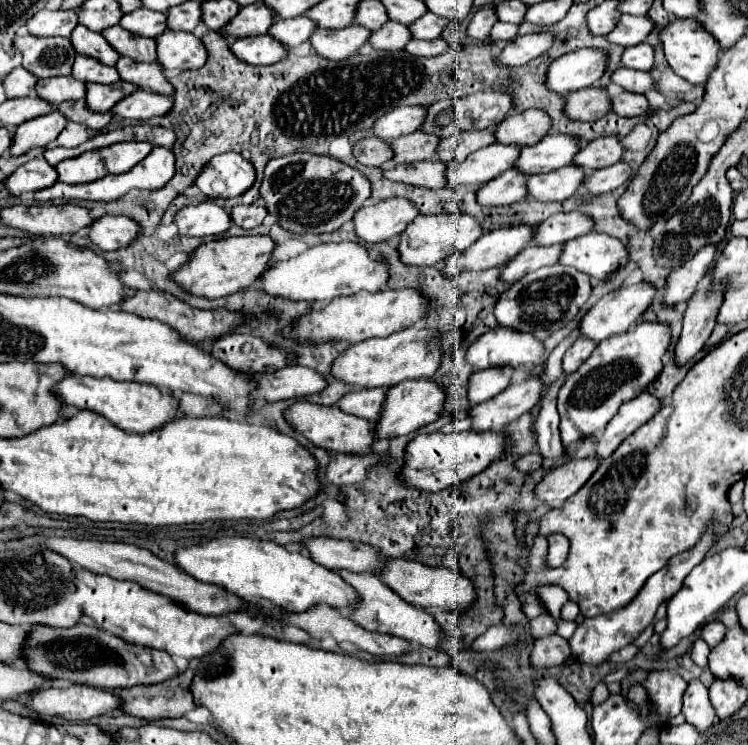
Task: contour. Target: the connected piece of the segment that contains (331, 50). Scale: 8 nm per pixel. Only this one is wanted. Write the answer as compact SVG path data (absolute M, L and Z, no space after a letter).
M351 24L341 30L327 30L317 28L311 36L311 44L315 52L329 60L347 60L349 56L357 54L359 48L369 40L371 30L359 28L357 24Z

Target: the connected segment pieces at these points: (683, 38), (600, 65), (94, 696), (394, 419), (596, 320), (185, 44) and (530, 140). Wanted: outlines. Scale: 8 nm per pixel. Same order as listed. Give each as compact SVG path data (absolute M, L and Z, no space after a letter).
M695 18L675 20L661 32L661 40L663 40L663 48L665 48L665 58L667 58L669 66L675 70L675 74L679 74L681 78L685 78L691 84L705 86L709 74L717 66L721 48L719 48L719 42L703 28L703 24Z
M583 48L557 58L547 72L547 88L555 92L581 90L597 82L607 70L607 52L601 48Z
M63 679L54 680L47 690L33 692L27 704L39 714L51 714L65 720L89 720L115 712L123 706L123 698L111 690L87 688L86 685L66 683Z
M423 378L405 380L405 382L391 386L387 390L387 400L385 400L385 406L381 412L381 420L375 426L375 434L379 438L401 436L401 434L415 432L417 428L435 422L443 414L445 398L447 398L447 392L443 392L443 388L439 388L439 384L431 384L431 380L423 380Z
M645 280L639 282L639 284L633 284L633 286L621 286L621 288L615 288L611 290L609 294L605 294L583 318L581 318L581 334L583 336L589 336L591 340L595 342L601 342L613 334L621 334L621 332L627 332L629 326L633 326L641 316L643 312L651 306L653 298L657 294L657 288L655 284L647 284Z
M165 30L157 40L157 62L165 70L195 70L207 62L207 48L191 32Z
M529 108L519 114L509 114L499 126L497 126L497 140L501 144L519 144L519 146L531 146L543 136L547 136L551 130L551 118L547 112L539 108Z

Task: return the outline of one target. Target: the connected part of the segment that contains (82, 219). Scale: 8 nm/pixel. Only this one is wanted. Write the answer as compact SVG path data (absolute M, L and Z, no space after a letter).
M11 206L1 212L5 226L19 228L35 236L61 236L75 234L85 226L91 226L95 218L83 206Z

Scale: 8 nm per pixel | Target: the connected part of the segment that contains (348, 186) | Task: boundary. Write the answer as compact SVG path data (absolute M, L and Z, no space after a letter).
M297 152L273 158L263 176L261 196L267 202L269 214L277 216L279 224L295 234L335 232L349 222L363 202L371 196L371 182L357 170L331 156Z

